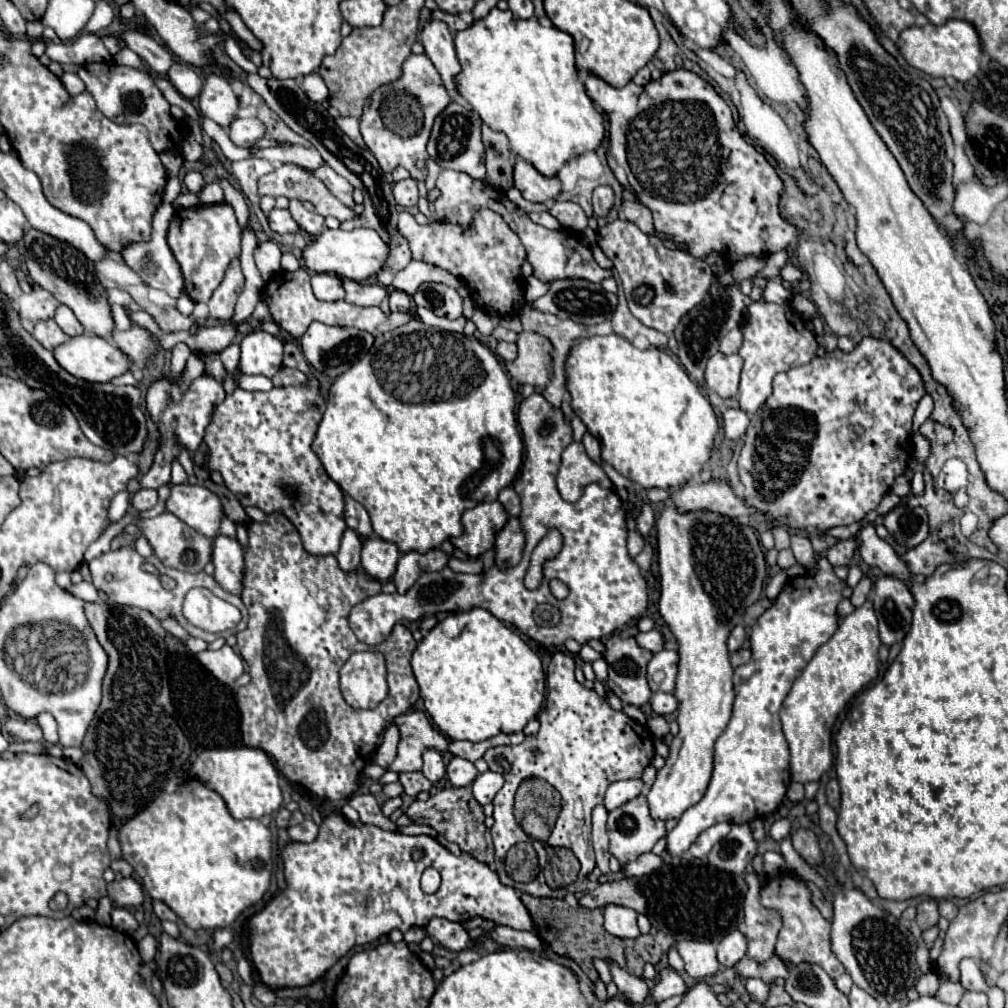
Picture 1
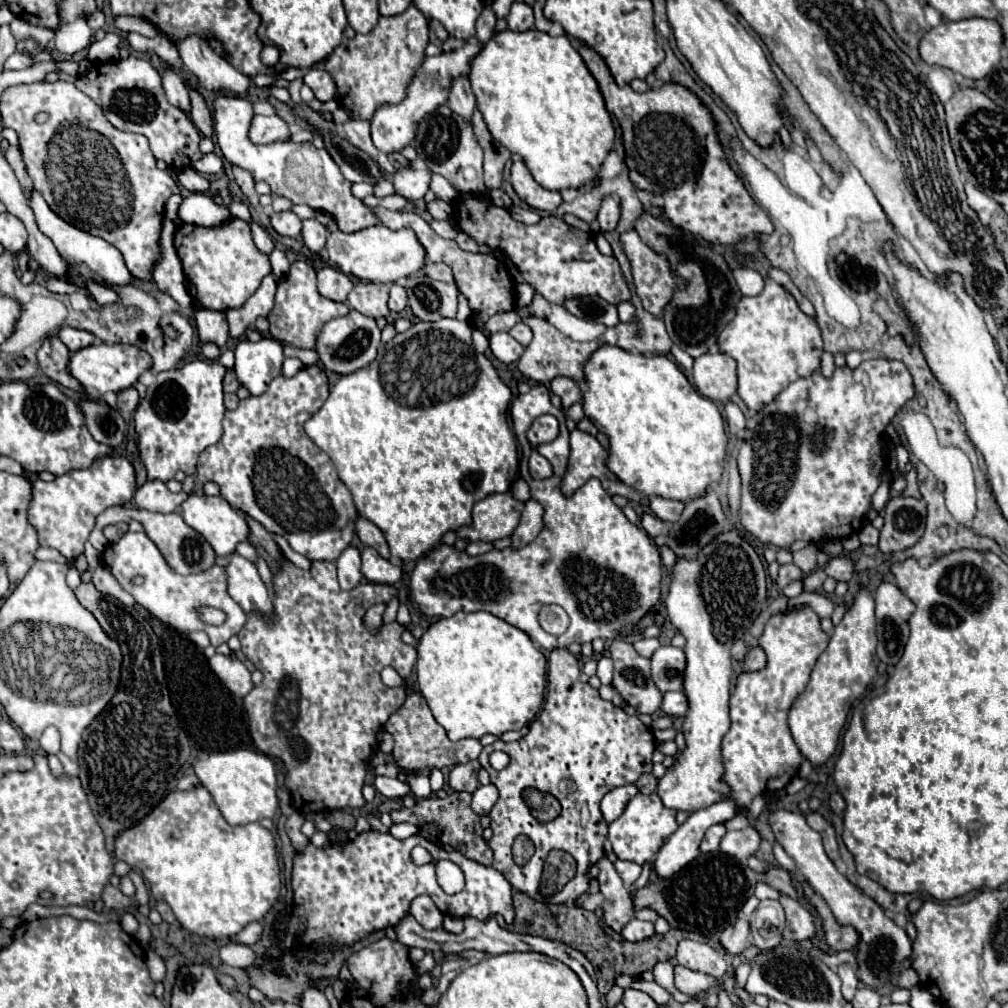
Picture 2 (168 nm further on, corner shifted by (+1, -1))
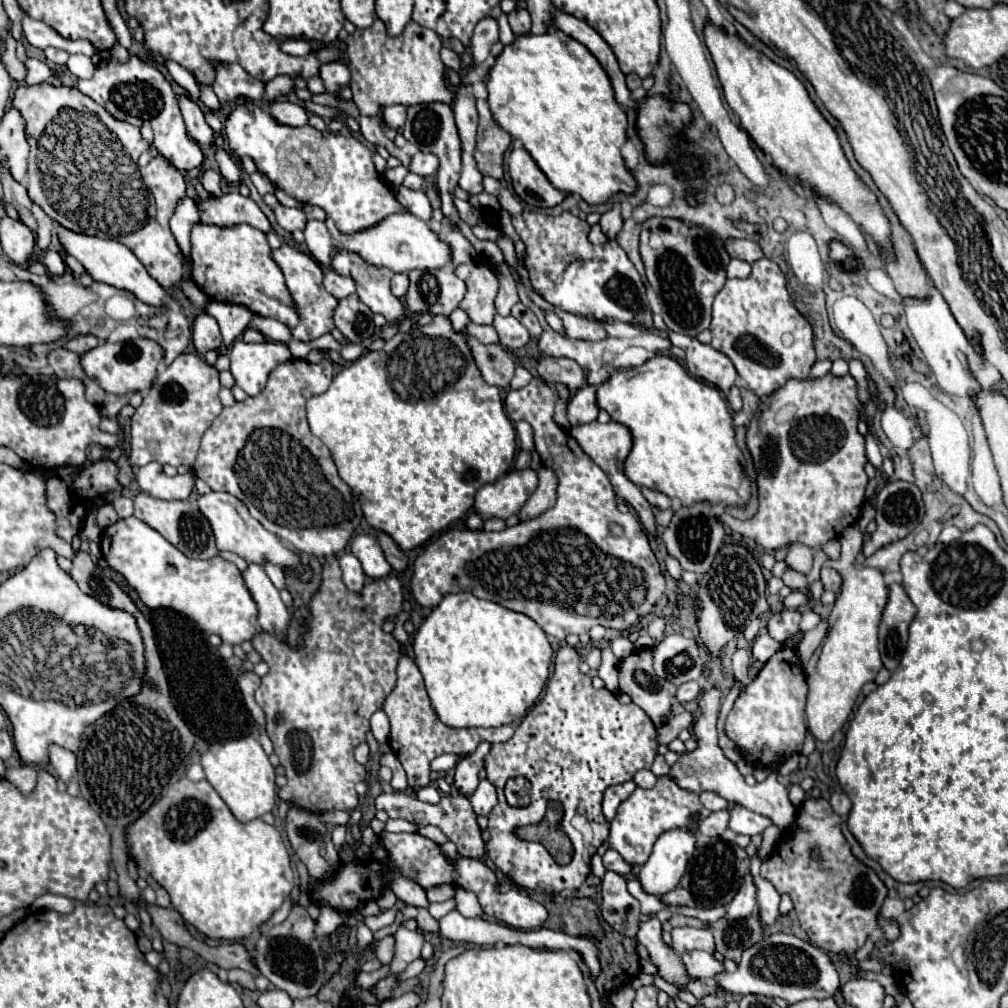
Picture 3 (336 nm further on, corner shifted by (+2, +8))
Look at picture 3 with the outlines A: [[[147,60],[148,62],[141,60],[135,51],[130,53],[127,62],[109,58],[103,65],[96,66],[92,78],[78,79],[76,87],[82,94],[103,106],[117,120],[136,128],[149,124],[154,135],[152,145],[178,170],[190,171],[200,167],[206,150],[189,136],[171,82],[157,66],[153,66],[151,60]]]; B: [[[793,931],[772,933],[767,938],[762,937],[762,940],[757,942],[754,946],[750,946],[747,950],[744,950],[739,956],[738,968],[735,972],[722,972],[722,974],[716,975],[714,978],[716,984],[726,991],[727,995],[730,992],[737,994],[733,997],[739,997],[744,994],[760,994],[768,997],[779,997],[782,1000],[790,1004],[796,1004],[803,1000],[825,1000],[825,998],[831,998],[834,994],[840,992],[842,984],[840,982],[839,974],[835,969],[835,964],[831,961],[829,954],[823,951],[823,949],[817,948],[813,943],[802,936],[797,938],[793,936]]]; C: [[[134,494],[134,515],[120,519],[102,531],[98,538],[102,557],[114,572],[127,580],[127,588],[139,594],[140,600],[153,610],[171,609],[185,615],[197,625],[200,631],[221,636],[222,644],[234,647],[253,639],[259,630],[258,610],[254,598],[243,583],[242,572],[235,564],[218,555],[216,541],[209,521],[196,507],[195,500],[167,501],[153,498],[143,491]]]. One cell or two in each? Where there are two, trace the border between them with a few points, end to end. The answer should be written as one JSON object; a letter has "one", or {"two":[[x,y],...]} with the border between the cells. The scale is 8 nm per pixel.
{"A":"one","B":"one","C":{"two":[[133,515],[156,529],[188,557],[206,559],[217,555]]}}

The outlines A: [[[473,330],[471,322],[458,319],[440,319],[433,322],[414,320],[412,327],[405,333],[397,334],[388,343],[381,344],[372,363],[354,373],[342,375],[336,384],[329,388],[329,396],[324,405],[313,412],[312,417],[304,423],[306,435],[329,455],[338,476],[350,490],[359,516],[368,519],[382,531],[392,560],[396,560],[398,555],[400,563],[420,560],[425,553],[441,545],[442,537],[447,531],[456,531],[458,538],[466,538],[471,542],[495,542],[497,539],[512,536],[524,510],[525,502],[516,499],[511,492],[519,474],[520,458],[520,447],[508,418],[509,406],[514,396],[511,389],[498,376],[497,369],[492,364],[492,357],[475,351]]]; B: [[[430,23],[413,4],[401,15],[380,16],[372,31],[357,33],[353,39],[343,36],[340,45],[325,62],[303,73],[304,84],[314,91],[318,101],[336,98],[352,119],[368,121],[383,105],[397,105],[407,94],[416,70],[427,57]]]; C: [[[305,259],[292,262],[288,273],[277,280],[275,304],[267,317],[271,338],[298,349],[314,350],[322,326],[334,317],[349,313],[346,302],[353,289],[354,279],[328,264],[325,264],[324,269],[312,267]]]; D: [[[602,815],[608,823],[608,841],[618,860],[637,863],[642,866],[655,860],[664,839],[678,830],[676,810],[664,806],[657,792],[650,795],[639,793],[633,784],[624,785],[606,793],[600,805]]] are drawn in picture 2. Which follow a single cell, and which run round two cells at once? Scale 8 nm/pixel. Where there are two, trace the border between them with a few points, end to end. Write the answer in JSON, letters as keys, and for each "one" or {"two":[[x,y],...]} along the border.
{"A":{"two":[[510,490],[489,494],[478,501],[471,508],[470,521],[461,526],[457,531]]},"B":{"two":[[321,63],[335,83],[335,97]]},"C":{"two":[[317,269],[317,290],[326,298],[345,303]]},"D":{"two":[[638,791],[625,805],[621,813],[608,824]]}}

